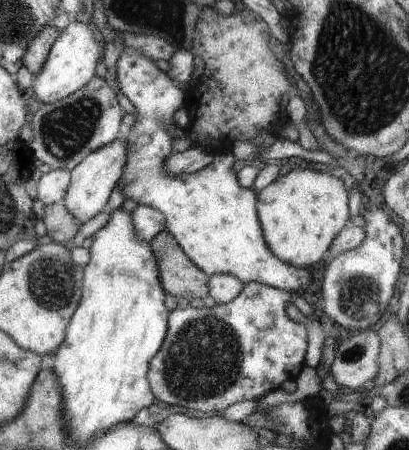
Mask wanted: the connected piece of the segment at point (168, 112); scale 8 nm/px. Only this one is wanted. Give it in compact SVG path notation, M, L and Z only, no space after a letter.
M133 48L121 51L116 62L116 81L120 91L137 112L137 115L134 115L134 124L122 132L126 141L126 162L115 186L120 187L124 199L129 197L138 205L145 204L160 211L160 214L164 215L164 229L173 236L192 263L208 276L229 274L243 283L259 282L286 292L305 291L304 287L311 283L311 275L307 268L297 268L278 260L267 247L257 215L256 193L251 188L239 185L236 172L231 169L236 160L231 151L214 154L211 163L190 174L173 177L163 171L163 160L173 152L171 139L167 134L168 125L173 123L173 113L183 107L185 93L180 91L165 73L162 63L154 62Z

